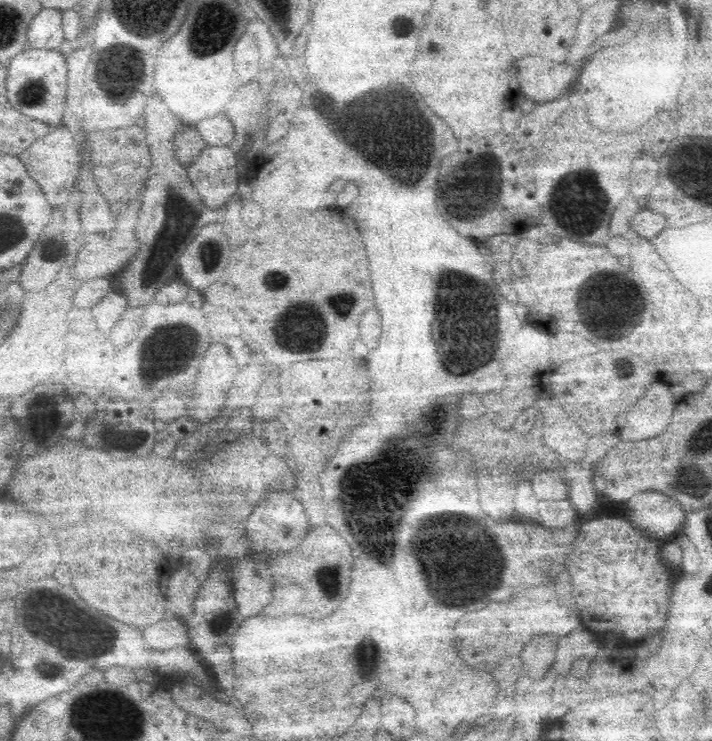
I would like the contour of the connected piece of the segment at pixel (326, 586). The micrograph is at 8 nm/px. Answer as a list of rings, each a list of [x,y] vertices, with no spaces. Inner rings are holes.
[[[330,526],[318,528],[318,532],[314,532],[312,538],[306,538],[306,542],[300,544],[296,550],[300,550],[300,552],[296,556],[289,555],[285,563],[272,563],[272,598],[264,607],[264,614],[266,616],[306,614],[314,620],[326,618],[348,596],[350,572],[352,572],[352,564],[354,564],[352,550],[350,550],[348,542]],[[322,594],[326,594],[326,600],[322,600]]]

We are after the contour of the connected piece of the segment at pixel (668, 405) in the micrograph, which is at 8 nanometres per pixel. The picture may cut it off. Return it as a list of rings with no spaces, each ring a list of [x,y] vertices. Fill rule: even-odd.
[[[654,382],[647,388],[642,398],[634,404],[634,408],[628,412],[625,426],[618,431],[620,440],[646,440],[646,438],[652,439],[662,434],[668,428],[676,406],[678,406],[678,400],[670,392],[670,387],[662,382]]]

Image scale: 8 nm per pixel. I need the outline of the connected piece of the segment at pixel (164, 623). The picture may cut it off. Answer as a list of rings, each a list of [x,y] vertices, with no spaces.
[[[170,615],[168,618],[174,620],[160,619],[156,624],[146,625],[144,630],[144,641],[152,650],[168,650],[176,646],[188,646],[188,628],[182,620]]]

